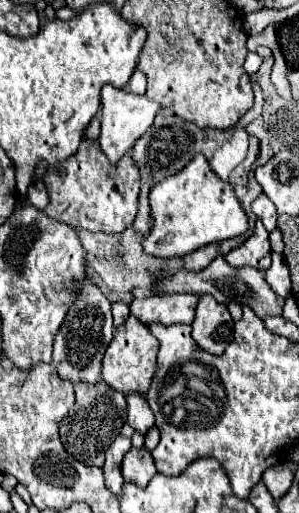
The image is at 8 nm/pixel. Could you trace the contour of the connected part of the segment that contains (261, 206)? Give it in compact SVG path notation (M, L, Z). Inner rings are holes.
M260 194L260 196L252 202L252 212L256 214L256 218L260 218L260 220L262 220L264 228L266 228L268 232L276 230L276 220L278 220L278 214L276 214L274 204L272 204L272 202L270 202L264 194Z

